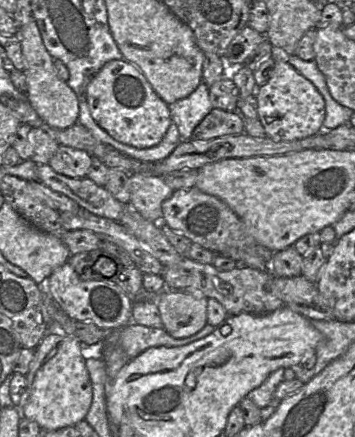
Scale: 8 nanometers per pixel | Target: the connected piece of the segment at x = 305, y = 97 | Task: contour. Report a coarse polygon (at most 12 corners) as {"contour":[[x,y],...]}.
{"contour":[[282,56],[255,91],[275,142],[324,132],[325,100]]}

